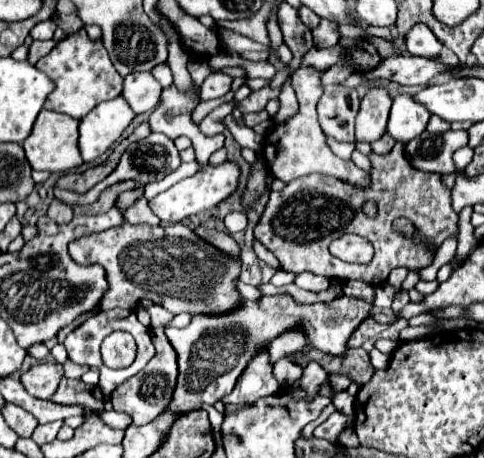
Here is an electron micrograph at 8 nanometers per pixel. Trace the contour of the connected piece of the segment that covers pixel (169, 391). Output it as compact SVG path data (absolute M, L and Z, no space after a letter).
M151 329L151 339L155 345L155 357L147 363L147 367L143 371L139 371L133 379L127 379L121 387L117 387L117 391L113 391L111 395L111 403L115 407L115 411L125 411L133 417L133 425L147 425L151 423L161 411L165 411L173 399L173 391L177 385L177 355L171 347L171 343L165 339L163 329Z

